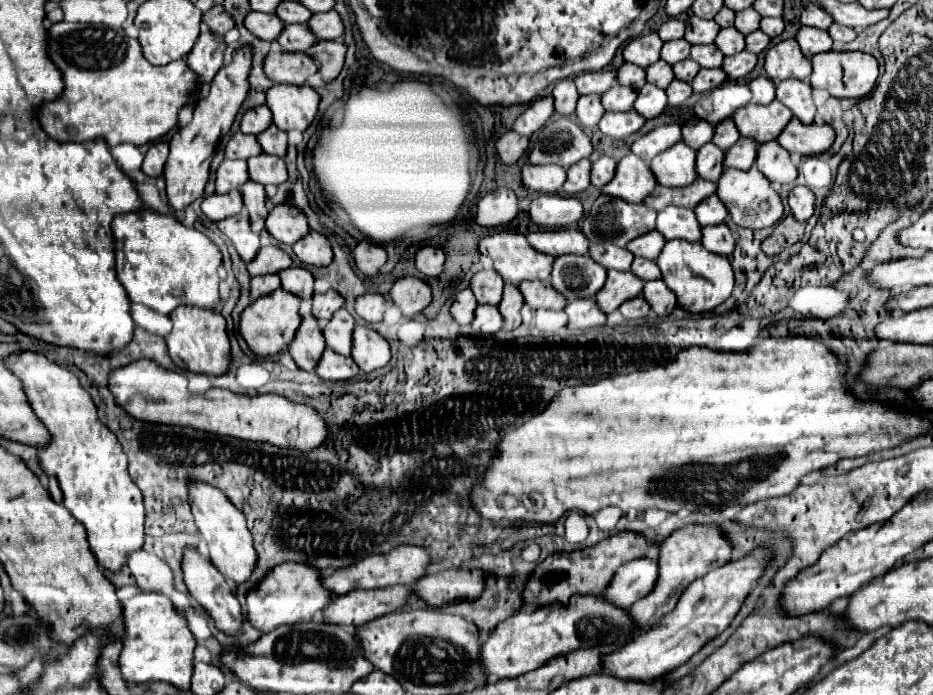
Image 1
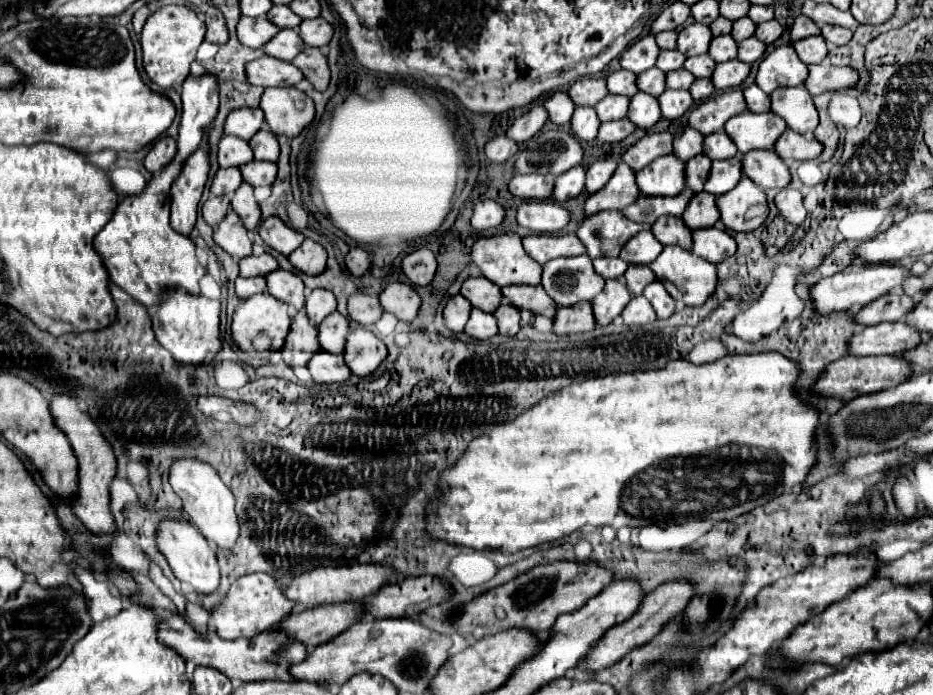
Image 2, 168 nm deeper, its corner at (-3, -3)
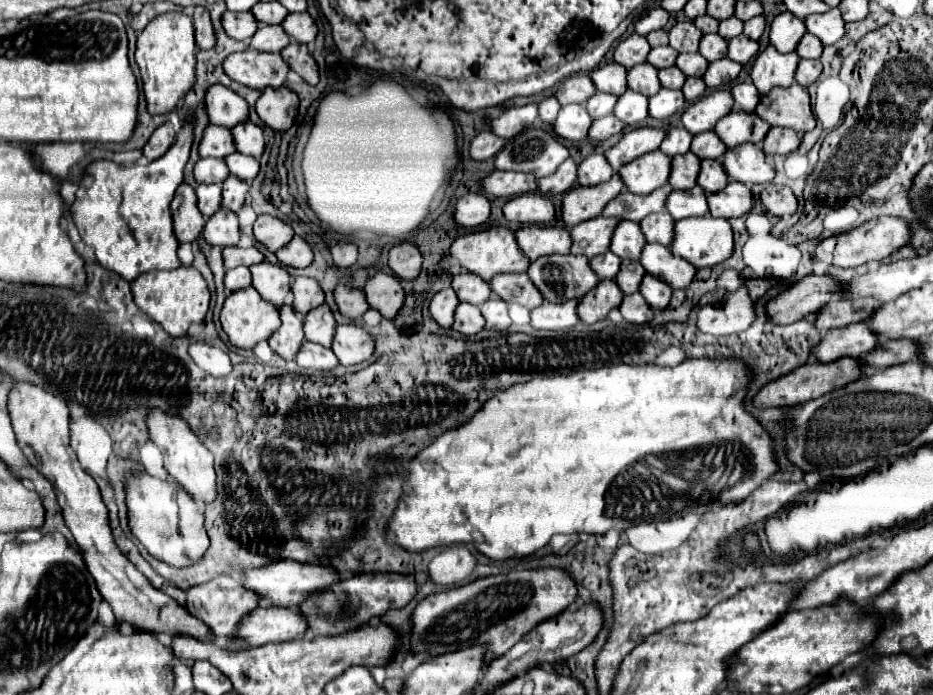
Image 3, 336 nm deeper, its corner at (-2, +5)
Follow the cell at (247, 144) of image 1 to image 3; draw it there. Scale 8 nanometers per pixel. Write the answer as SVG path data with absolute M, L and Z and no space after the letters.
M208 126L202 140L200 140L200 146L198 146L198 154L202 158L226 158L228 154L236 152L234 148L234 140L232 140L232 134L228 128L222 128L222 126Z

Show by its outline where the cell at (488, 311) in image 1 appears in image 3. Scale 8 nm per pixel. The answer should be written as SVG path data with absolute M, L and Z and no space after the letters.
M458 304L454 312L454 324L452 330L464 334L464 336L474 336L484 328L484 320L480 314L478 306L472 304Z

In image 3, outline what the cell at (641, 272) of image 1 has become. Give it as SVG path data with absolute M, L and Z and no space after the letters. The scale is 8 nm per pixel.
M624 260L622 266L620 266L620 272L618 272L618 276L616 276L614 280L616 280L618 288L620 288L624 294L634 294L634 292L638 292L644 274L646 274L646 272L644 272L644 268L640 266L640 262Z

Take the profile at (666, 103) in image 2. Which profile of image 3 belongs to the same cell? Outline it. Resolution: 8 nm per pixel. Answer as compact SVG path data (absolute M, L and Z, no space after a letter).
M662 88L656 96L648 98L648 112L656 120L664 120L664 118L670 118L672 114L676 114L684 104L686 104L686 100L680 90Z

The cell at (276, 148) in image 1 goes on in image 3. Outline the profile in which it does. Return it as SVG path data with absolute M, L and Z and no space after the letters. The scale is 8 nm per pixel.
M246 120L238 126L234 126L232 130L232 136L234 136L234 146L240 154L246 154L246 156L256 156L260 160L262 152L264 152L264 134L262 134L262 128L256 126L254 122Z

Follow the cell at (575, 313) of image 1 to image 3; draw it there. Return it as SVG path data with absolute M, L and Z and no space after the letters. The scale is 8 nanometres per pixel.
M568 300L566 304L542 304L532 314L534 328L546 330L566 330L578 322L576 316L576 300Z

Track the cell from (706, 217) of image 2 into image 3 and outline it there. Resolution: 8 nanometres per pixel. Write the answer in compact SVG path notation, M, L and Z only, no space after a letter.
M692 188L690 192L678 192L672 190L666 198L666 210L674 220L690 218L690 216L706 216L708 214L708 202L706 192L702 188Z

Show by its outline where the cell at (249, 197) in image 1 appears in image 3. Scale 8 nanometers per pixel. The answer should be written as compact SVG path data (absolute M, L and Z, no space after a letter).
M228 176L222 182L222 206L230 208L232 212L238 212L244 204L244 196L248 194L248 184L244 180L238 180L236 176Z

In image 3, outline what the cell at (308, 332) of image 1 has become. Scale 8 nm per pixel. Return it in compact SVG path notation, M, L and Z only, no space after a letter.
M282 304L280 308L280 328L268 338L270 348L284 360L294 360L298 354L298 348L302 346L304 332L302 332L302 320L296 316L292 304Z

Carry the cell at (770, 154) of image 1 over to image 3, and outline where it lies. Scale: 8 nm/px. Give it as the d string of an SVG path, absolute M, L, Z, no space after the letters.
M740 144L738 148L730 148L724 154L722 166L728 174L728 180L738 180L746 186L750 184L766 184L774 178L774 168L764 162L762 148L754 144Z

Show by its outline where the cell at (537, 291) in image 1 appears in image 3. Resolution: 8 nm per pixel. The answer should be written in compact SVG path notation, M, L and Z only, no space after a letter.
M498 274L488 284L504 302L514 302L526 308L538 308L542 304L542 294L526 274Z

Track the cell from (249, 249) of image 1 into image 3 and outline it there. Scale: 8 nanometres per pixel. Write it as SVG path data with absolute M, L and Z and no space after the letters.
M220 208L208 218L202 236L208 244L214 246L236 246L240 240L238 216L226 208Z

